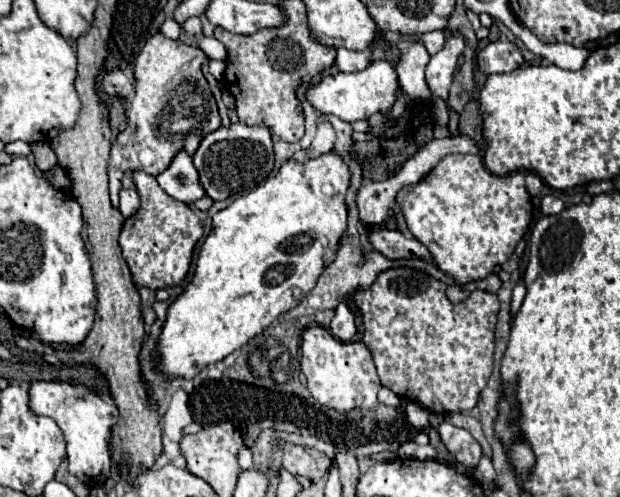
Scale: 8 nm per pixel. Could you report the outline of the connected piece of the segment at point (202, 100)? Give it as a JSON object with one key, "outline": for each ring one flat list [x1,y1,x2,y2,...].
{"outline":[[161,32,145,40,145,46,135,58,135,96,129,100,127,128,119,132,111,144,109,190,113,206,119,204,123,172,145,170,157,176,167,170,175,152,185,150,193,156,203,136,221,126,215,98,201,72,203,60,205,54,199,48,171,40]]}

